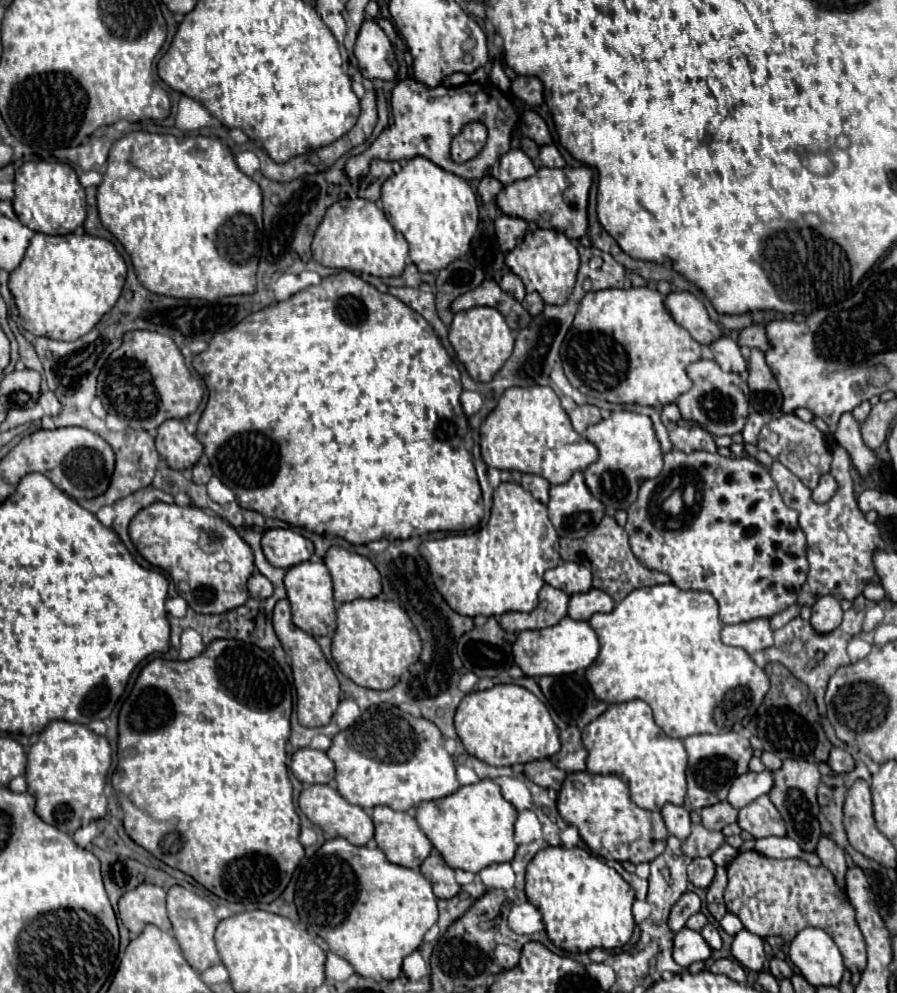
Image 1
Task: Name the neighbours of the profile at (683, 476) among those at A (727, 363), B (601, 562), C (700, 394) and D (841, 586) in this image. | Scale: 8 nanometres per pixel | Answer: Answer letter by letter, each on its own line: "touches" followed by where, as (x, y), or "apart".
A: apart
B: touches (640, 561)
C: apart
D: touches (798, 526)

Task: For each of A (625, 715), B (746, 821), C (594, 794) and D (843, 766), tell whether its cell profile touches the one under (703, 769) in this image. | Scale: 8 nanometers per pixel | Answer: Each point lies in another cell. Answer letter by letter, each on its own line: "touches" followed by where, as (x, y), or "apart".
A: touches (685, 771)
B: apart
C: apart
D: apart

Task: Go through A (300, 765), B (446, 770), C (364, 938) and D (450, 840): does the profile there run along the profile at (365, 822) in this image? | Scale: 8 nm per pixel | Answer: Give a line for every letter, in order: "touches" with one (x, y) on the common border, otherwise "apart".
A: touches (318, 783)
B: touches (346, 799)
C: touches (353, 844)
D: apart

